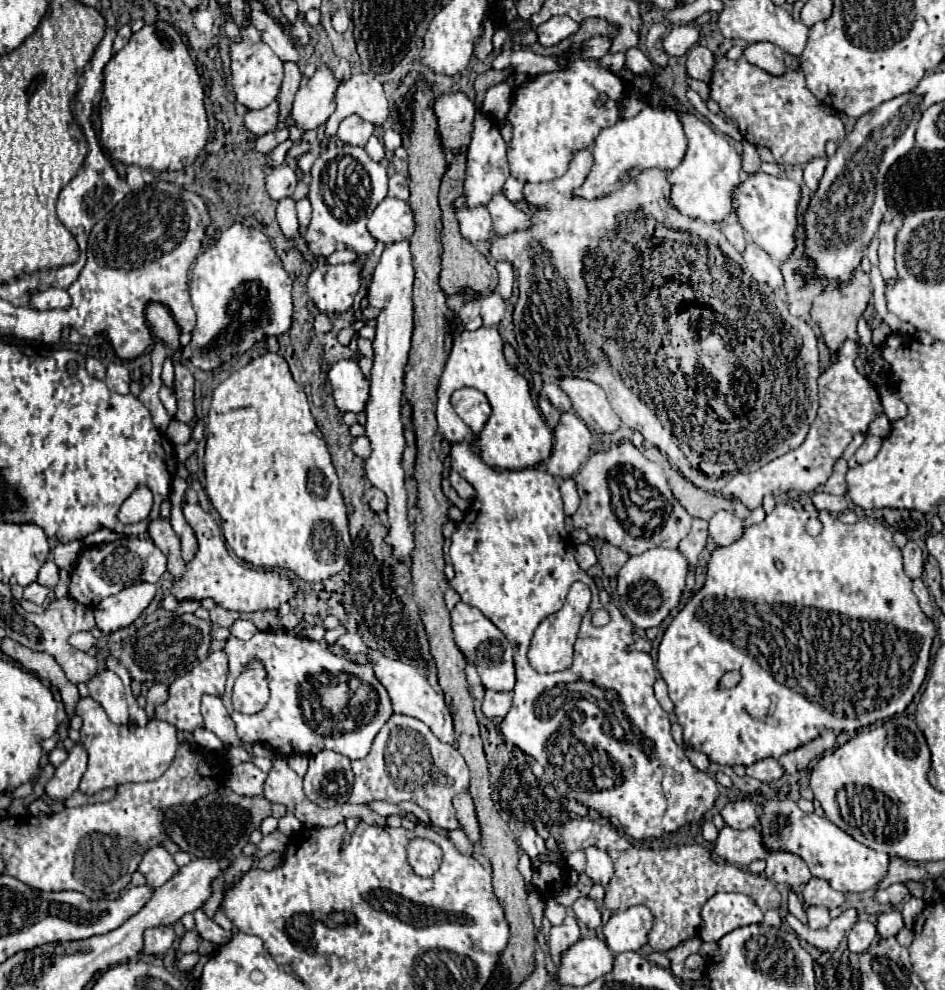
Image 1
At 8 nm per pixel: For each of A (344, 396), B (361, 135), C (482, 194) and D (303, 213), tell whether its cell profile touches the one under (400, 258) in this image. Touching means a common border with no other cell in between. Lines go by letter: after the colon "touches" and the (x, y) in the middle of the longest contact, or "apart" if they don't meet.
A: touches (368, 394)
B: apart
C: apart
D: apart

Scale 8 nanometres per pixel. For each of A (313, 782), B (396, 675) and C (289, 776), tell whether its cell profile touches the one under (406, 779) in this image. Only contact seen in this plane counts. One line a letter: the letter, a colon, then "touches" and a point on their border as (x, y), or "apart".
A: touches (353, 780)
B: touches (426, 726)
C: touches (357, 803)

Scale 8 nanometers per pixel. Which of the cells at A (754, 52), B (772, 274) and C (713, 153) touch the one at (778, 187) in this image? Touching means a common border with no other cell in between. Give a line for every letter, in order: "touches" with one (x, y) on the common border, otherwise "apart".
A: apart
B: touches (765, 251)
C: touches (732, 191)

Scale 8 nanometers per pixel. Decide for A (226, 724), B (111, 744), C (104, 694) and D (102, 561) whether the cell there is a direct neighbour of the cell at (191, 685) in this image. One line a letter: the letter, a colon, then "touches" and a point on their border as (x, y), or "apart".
A: touches (200, 705)
B: touches (167, 722)
C: apart
D: apart

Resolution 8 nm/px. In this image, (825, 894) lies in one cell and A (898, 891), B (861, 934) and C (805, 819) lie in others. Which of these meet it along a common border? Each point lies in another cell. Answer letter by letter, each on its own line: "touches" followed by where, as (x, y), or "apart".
A: apart
B: apart
C: touches (830, 885)

